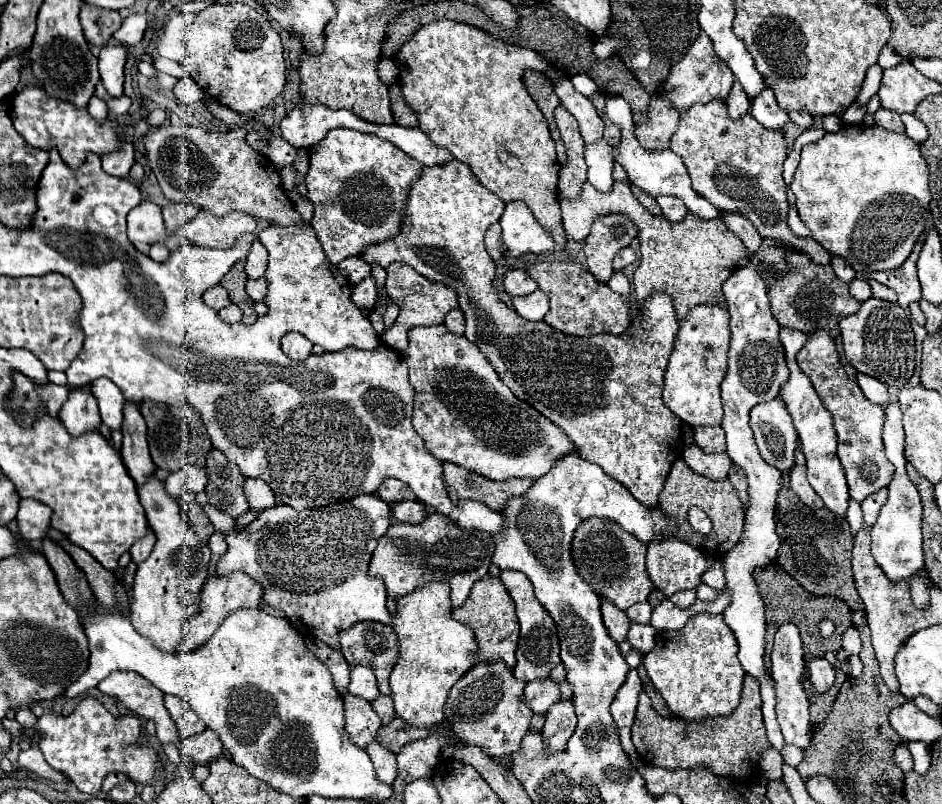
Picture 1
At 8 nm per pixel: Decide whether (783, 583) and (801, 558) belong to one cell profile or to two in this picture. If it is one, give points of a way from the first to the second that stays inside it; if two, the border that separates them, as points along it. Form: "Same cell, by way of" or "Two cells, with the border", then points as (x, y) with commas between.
Two cells, with the border (776, 562), (779, 564), (779, 567), (784, 568), (788, 574), (791, 574), (810, 594), (833, 596), (845, 602)

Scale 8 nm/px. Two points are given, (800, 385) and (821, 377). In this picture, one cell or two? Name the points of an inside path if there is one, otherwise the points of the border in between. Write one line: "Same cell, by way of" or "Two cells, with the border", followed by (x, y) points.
Two cells, with the border (808, 335), (808, 341), (796, 356), (798, 366), (810, 378), (820, 400), (832, 413), (837, 434), (837, 453), (839, 456)

